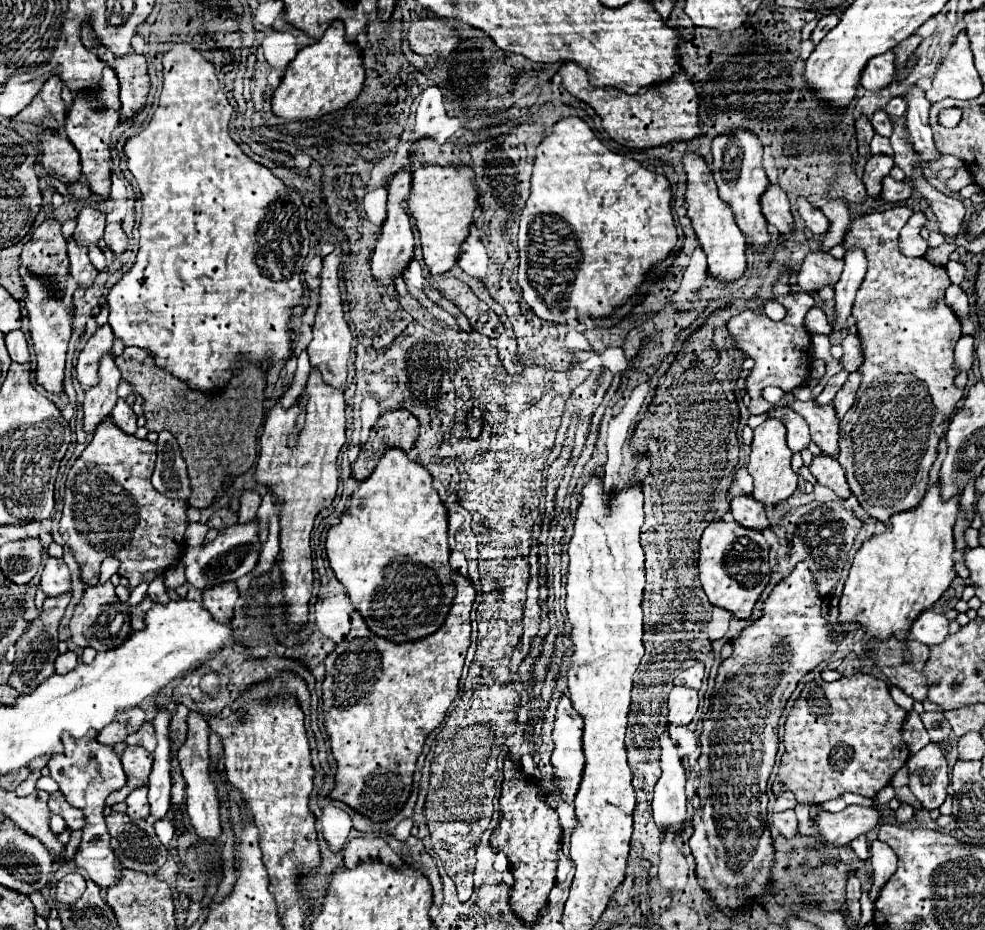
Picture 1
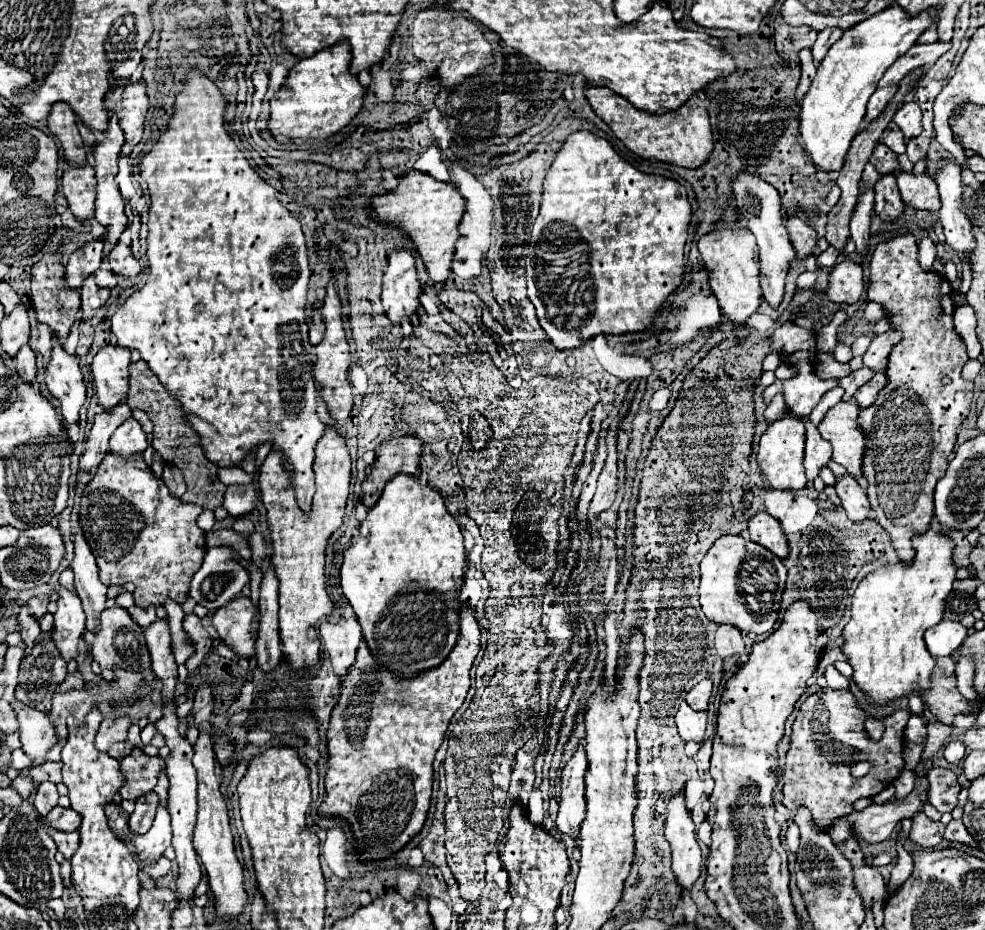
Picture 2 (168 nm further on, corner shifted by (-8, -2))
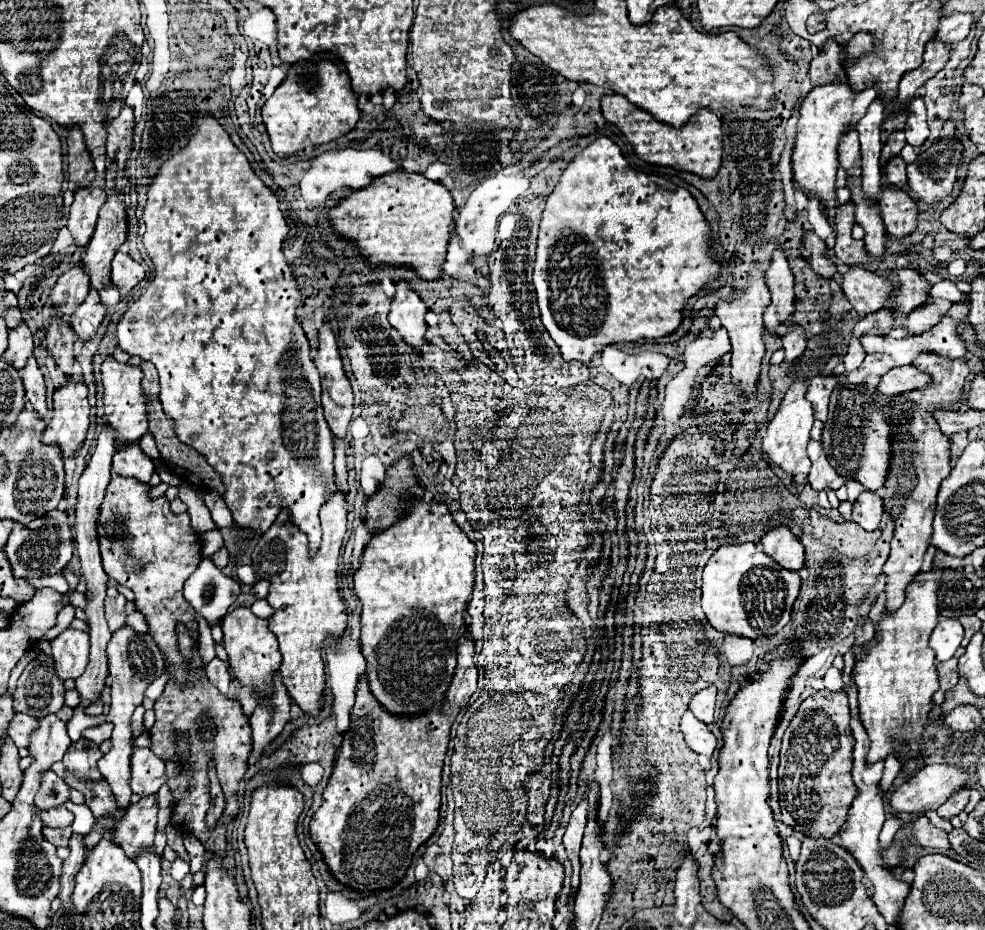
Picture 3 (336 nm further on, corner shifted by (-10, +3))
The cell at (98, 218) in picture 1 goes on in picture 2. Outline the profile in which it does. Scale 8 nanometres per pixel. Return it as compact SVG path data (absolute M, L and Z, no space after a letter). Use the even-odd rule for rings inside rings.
M94 239L94 241L86 243L84 247L80 247L78 251L74 251L74 253L68 257L68 263L66 263L68 287L80 289L80 287L82 287L82 281L84 281L90 273L94 273L96 269L102 267L102 261L104 261L102 249L104 249L102 239Z

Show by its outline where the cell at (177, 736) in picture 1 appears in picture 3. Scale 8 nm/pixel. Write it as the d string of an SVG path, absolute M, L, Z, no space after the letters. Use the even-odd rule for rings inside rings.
M214 658L212 662L206 664L206 676L210 680L210 684L214 684L222 694L228 694L228 686L230 686L230 672L228 672L228 664L224 660Z

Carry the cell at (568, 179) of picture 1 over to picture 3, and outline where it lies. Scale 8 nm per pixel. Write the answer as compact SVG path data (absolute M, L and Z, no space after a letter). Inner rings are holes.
M606 136L596 138L588 148L584 148L564 170L558 186L548 196L542 222L540 222L540 234L538 234L538 246L536 246L536 262L534 262L534 288L538 294L538 306L542 314L542 324L546 326L550 338L558 344L560 354L566 362L578 360L582 364L588 364L594 354L604 350L604 346L616 344L616 342L636 342L640 338L662 338L678 330L682 322L682 310L686 306L686 300L694 294L698 294L706 284L716 280L720 276L720 262L716 258L716 252L712 250L712 236L710 226L700 212L696 200L692 194L684 188L678 188L670 184L668 180L646 174L640 170L634 170L626 158L622 156L620 148Z

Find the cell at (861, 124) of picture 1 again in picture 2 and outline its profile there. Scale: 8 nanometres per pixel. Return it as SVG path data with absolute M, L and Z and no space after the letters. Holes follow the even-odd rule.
M878 143L878 147L874 147L870 163L876 167L876 171L880 175L884 175L884 173L898 173L900 171L894 151L890 151L884 143Z

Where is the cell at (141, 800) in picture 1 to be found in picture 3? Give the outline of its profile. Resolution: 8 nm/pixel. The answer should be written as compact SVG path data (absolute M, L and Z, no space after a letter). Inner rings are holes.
M142 796L136 804L130 804L122 820L114 828L112 842L120 846L132 860L136 860L136 850L150 850L156 834L156 814L158 798Z

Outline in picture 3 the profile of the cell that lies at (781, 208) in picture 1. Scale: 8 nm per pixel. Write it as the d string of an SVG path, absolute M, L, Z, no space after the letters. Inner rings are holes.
M808 232L804 236L804 248L808 248L812 252L810 258L810 266L814 268L814 272L826 280L834 278L834 274L838 272L836 264L828 258L828 246L824 240L820 240L814 232Z

